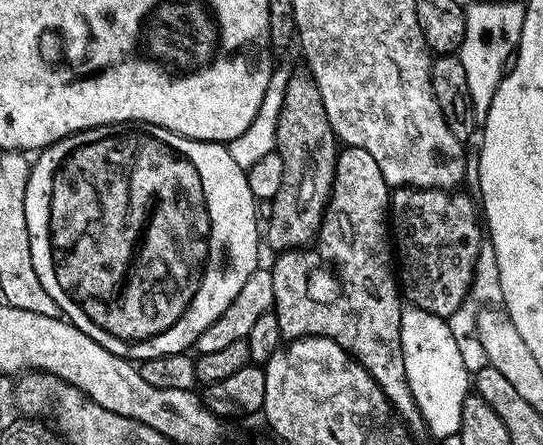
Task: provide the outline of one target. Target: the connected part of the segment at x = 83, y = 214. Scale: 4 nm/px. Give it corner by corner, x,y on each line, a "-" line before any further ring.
112,123
106,127
92,127
55,141
32,160
27,181
25,212
27,233
31,237
31,265
43,281
43,289
55,297
61,315
73,323
87,337
99,341
103,349
130,361
144,361
180,351
188,352
197,339
239,297
239,289
247,277
257,270
258,200
254,199
247,171
235,163
228,146
208,143
202,139
188,139
154,123

